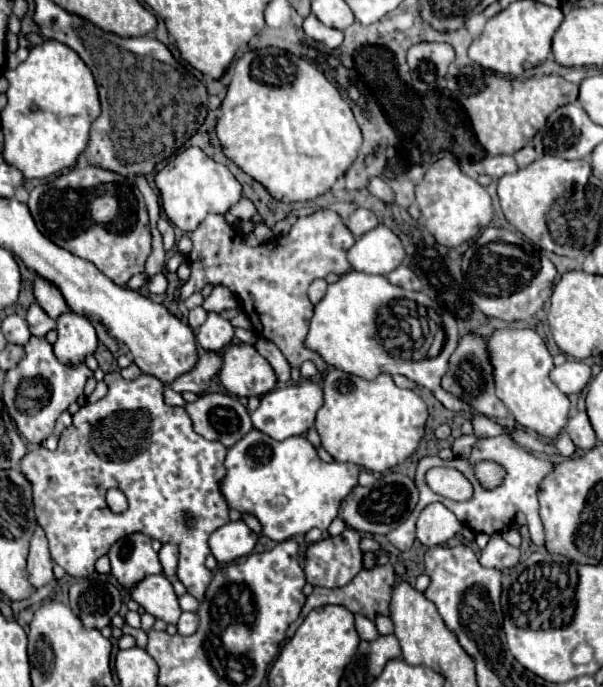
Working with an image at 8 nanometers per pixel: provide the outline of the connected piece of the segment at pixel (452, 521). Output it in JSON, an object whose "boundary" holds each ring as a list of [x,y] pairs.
{"boundary":[[[430,503],[418,517],[416,537],[426,548],[445,544],[462,529],[456,515],[442,503]]]}

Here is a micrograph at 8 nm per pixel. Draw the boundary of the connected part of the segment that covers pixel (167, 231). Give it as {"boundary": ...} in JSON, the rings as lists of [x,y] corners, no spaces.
{"boundary":[[[160,217],[160,221],[158,221],[158,231],[160,231],[162,237],[164,237],[164,249],[170,251],[172,245],[174,245],[174,227],[170,225],[170,221],[168,221],[166,217]]]}

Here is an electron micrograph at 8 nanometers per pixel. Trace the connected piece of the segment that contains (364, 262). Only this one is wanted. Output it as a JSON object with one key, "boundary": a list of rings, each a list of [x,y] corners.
{"boundary":[[[378,225],[356,239],[356,243],[348,251],[348,261],[356,271],[372,273],[372,275],[388,275],[394,271],[404,259],[404,247],[400,239],[386,229],[386,225]]]}

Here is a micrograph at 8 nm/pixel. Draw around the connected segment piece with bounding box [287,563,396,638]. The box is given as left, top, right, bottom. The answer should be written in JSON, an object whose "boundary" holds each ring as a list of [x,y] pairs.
{"boundary":[[[388,563],[388,565],[382,565],[382,567],[374,567],[374,569],[362,569],[348,585],[344,587],[338,587],[338,589],[326,589],[326,587],[314,587],[312,595],[306,599],[306,605],[302,609],[302,616],[290,625],[287,631],[287,638],[291,638],[298,627],[302,624],[304,617],[316,609],[316,607],[324,607],[324,605],[344,605],[348,611],[352,613],[360,613],[368,619],[374,619],[374,615],[382,613],[382,615],[388,615],[388,601],[390,601],[390,589],[392,585],[396,583],[396,575],[394,575],[394,567]]]}

